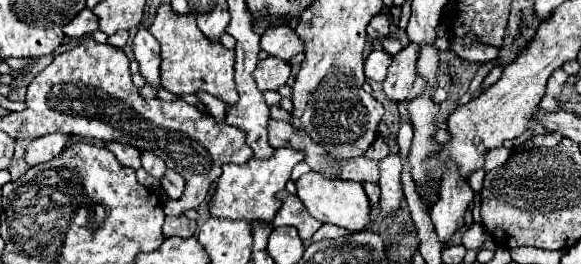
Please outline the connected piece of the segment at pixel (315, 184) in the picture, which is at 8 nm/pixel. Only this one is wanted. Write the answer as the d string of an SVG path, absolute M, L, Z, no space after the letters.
M315 171L305 173L297 181L297 197L303 201L307 211L321 223L333 223L337 227L343 227L351 233L363 231L369 227L371 219L371 203L365 195L365 189L357 181L343 181L343 179L325 179Z

